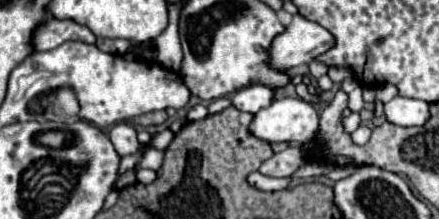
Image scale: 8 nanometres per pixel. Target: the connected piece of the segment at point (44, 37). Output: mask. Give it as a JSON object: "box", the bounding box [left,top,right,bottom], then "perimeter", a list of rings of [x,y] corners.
{"box":[32,18,96,50],"perimeter":[[[50,18],[34,32],[32,44],[36,50],[52,50],[68,40],[80,40],[86,44],[94,44],[96,36],[86,26],[76,24],[74,20]]]}

